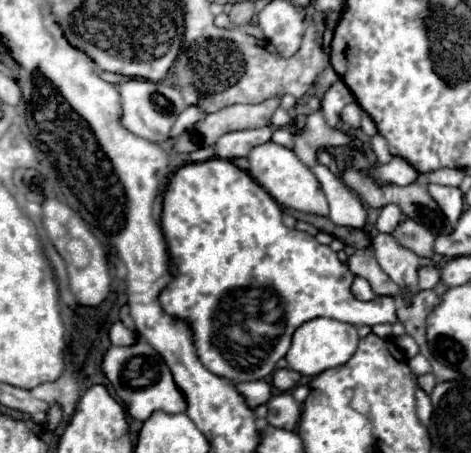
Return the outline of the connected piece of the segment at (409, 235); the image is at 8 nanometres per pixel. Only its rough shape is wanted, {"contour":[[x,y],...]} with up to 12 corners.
{"contour":[[404,218],[392,236],[416,252],[432,256],[434,236]]}

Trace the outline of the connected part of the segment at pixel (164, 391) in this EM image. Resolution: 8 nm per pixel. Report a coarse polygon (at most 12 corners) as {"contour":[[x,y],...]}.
{"contour":[[144,340],[112,346],[106,372],[130,416],[186,412],[162,356]]}

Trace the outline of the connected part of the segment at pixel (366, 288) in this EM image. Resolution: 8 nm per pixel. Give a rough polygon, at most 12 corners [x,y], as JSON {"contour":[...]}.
{"contour":[[354,278],[352,294],[358,300],[372,300],[368,280]]}

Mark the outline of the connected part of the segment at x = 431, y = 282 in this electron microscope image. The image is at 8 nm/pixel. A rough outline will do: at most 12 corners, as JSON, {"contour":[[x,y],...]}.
{"contour":[[422,266],[418,270],[420,288],[428,290],[440,282],[436,266]]}

